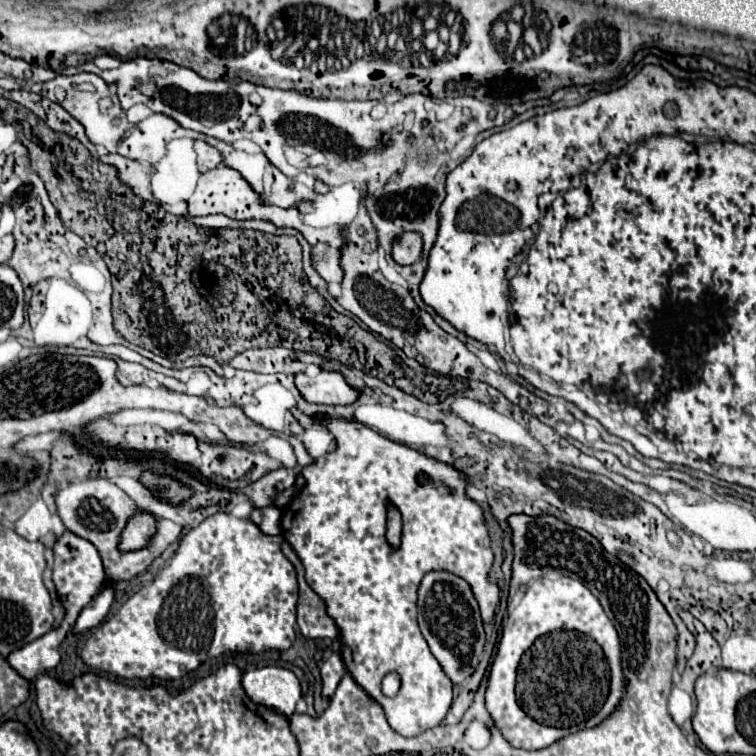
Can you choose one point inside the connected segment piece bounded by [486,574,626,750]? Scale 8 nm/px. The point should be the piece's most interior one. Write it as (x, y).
(553, 603)

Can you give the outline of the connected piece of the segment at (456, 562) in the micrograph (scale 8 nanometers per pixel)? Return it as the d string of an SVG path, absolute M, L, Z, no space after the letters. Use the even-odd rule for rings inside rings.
M314 414L314 420L334 434L336 450L324 454L302 470L306 484L280 510L282 536L292 548L296 544L296 554L306 570L308 586L322 596L328 614L340 628L342 660L352 678L382 706L394 732L402 736L418 736L420 730L438 726L452 704L452 682L432 656L416 622L416 592L422 576L432 570L448 570L464 578L474 590L484 622L494 618L494 610L500 602L500 590L494 590L494 584L488 580L494 554L482 508L466 496L464 486L468 480L452 466L428 458L406 444L398 444L360 422L340 420L326 414ZM388 500L398 506L404 520L402 544L398 550L392 550L388 542L384 542L384 510ZM388 672L398 672L402 678L400 692L394 698L384 696L380 690L380 682Z

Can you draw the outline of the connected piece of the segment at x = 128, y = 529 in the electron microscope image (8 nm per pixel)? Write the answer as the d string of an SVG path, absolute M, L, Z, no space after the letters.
M142 508L142 512L136 512L124 526L124 532L120 534L120 550L136 552L140 548L146 548L154 536L156 536L156 516L150 510Z

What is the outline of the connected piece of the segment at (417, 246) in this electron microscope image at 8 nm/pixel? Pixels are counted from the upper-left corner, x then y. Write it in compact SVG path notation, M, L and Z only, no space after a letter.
M406 232L402 234L392 248L392 258L402 264L402 266L410 266L414 262L418 262L422 258L422 240L418 232Z

